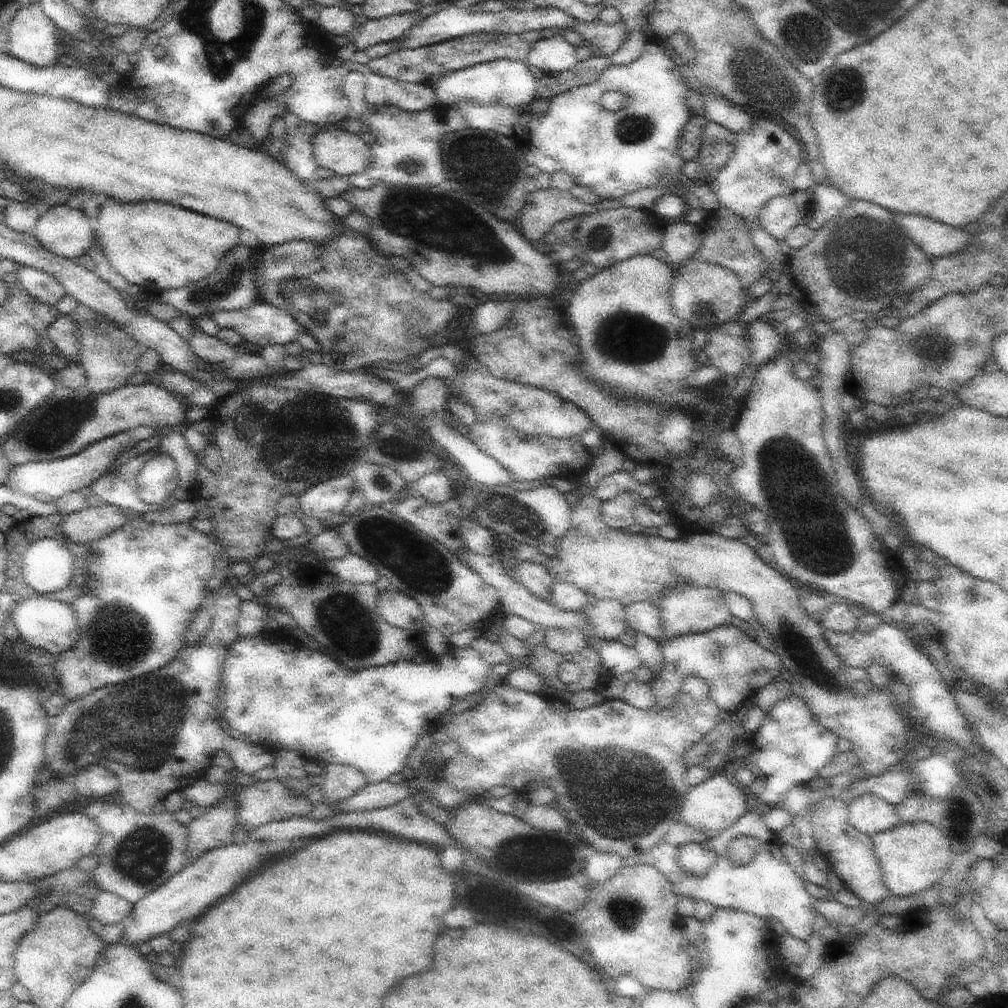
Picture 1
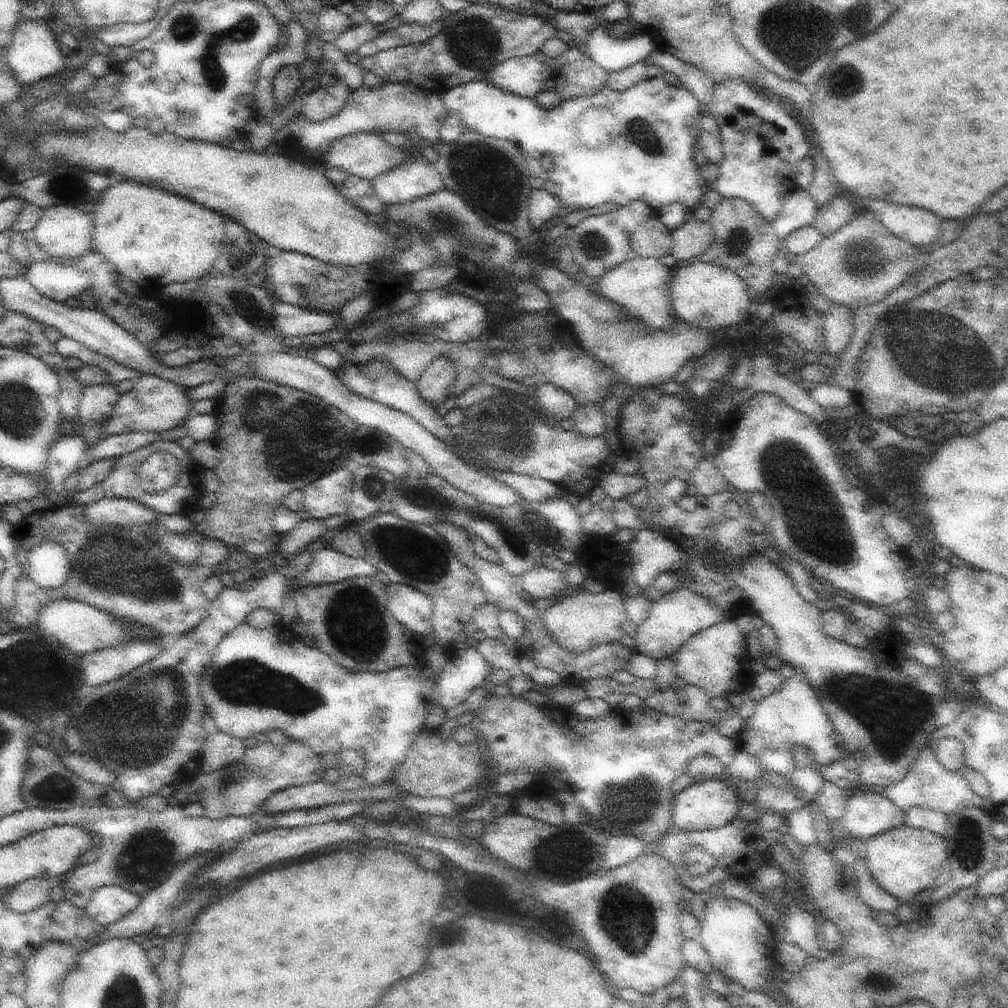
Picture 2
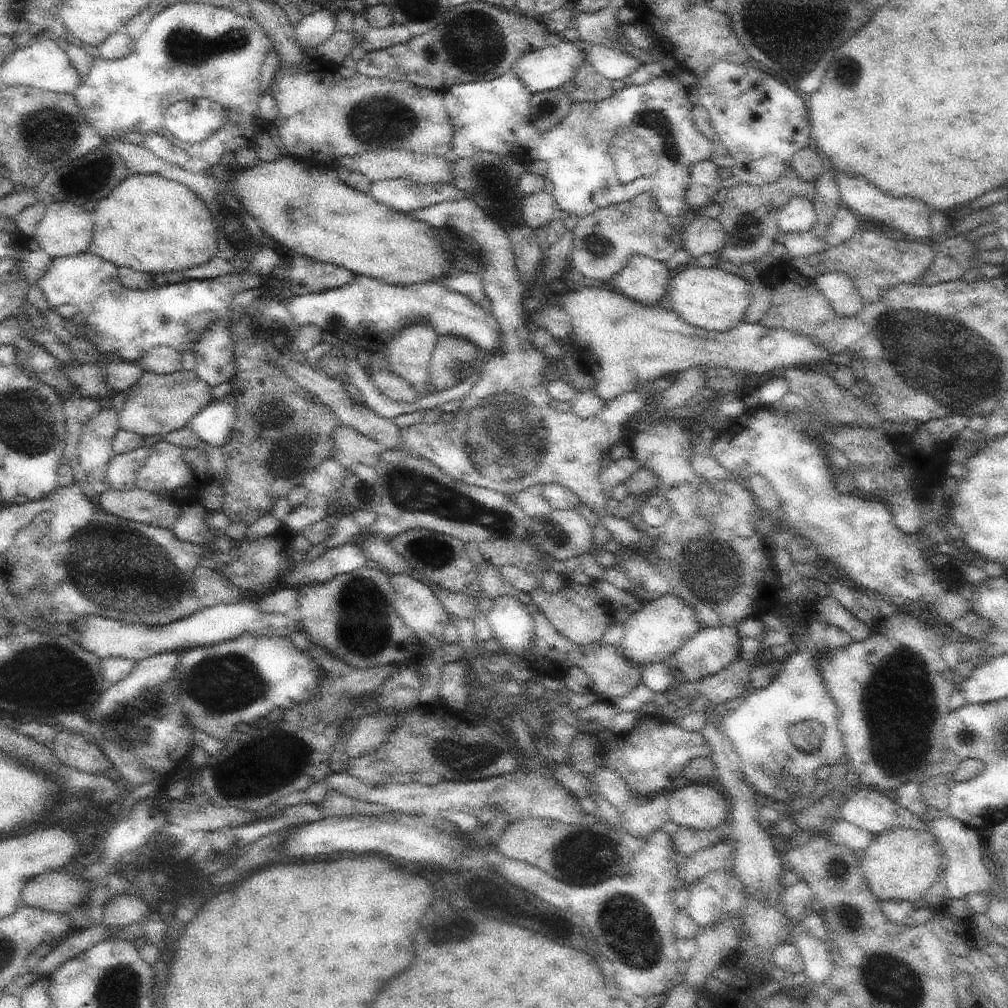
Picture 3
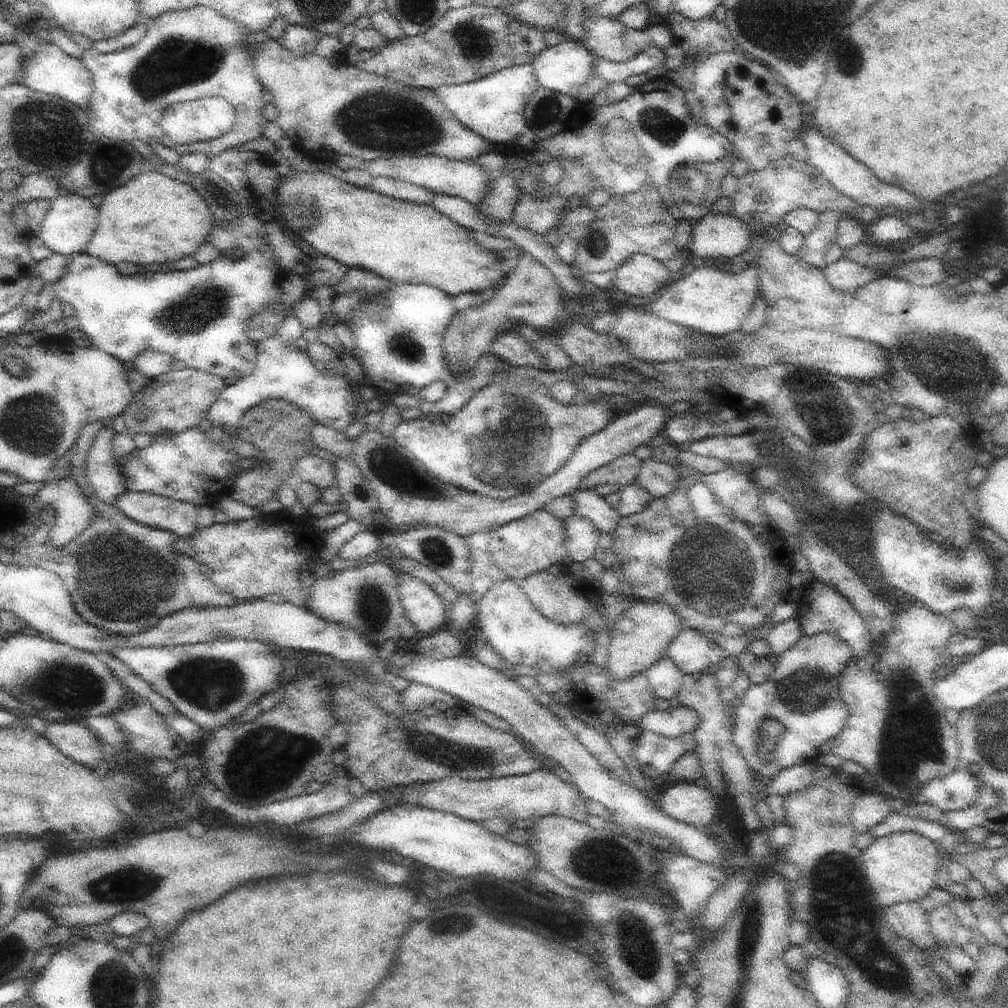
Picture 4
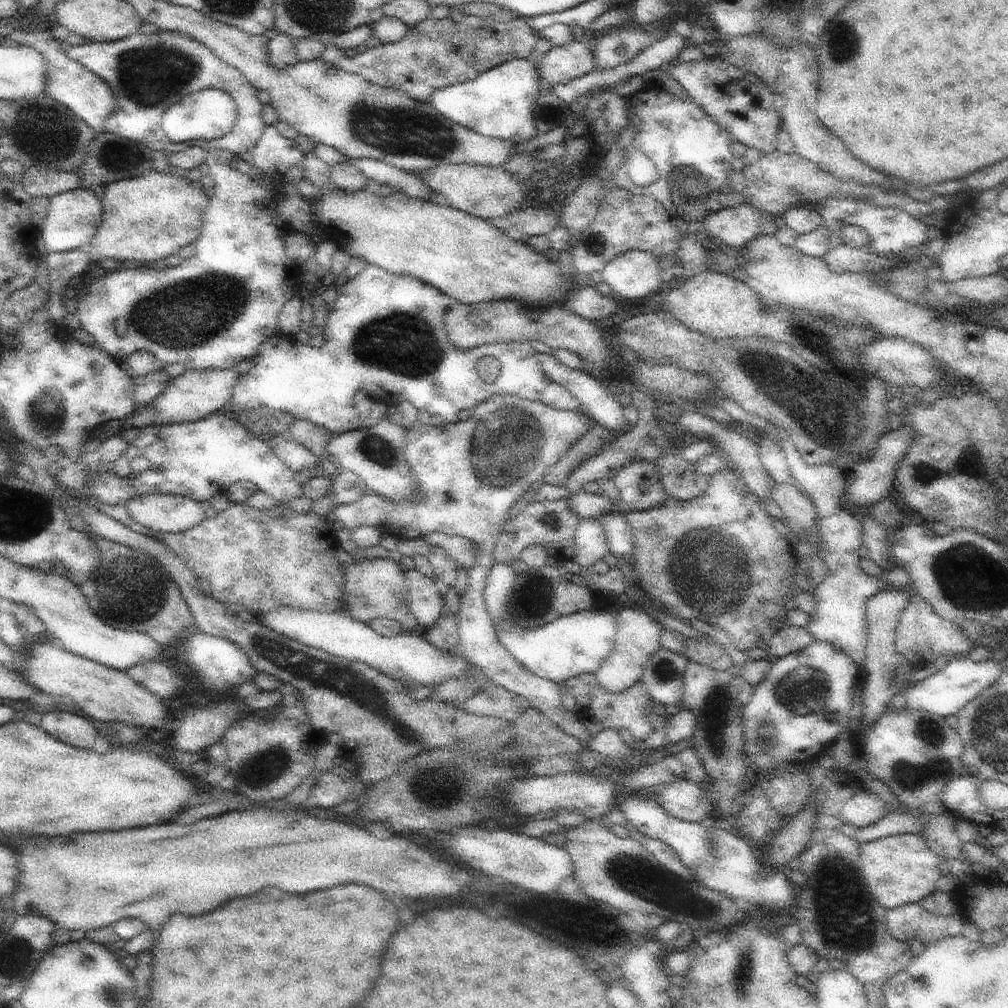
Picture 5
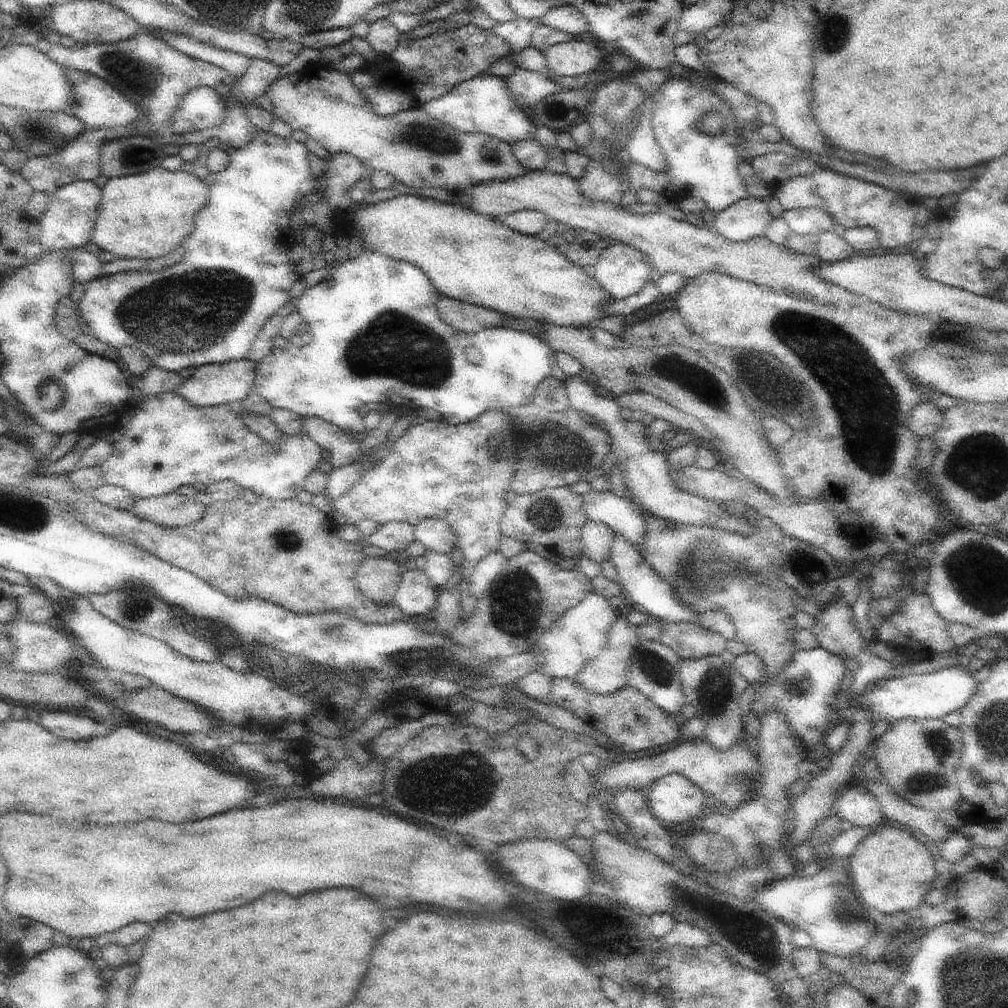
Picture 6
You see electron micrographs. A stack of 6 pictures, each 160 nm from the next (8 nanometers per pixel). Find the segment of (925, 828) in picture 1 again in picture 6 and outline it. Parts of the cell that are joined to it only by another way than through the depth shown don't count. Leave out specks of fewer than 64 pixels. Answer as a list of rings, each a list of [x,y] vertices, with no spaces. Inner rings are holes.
[[[888,826],[869,834],[860,842],[850,857],[849,867],[854,886],[868,907],[872,906],[882,914],[893,915],[918,910],[922,906],[933,889],[932,882],[938,876],[935,861],[927,844],[902,828]]]

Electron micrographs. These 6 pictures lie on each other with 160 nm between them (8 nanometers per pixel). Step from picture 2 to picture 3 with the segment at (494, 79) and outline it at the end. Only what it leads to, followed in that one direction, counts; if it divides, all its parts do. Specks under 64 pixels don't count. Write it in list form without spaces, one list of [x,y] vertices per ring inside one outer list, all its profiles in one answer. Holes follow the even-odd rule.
[[[563,39],[557,46],[548,45],[522,55],[512,71],[525,84],[527,93],[536,94],[559,89],[564,82],[571,81],[584,59],[586,52]]]

